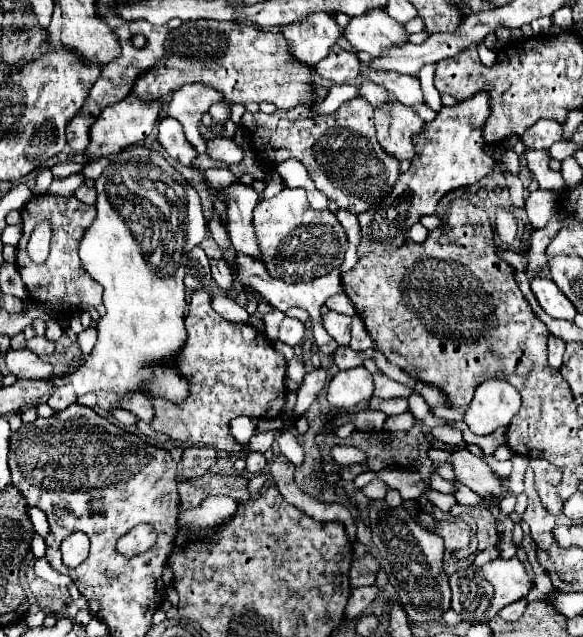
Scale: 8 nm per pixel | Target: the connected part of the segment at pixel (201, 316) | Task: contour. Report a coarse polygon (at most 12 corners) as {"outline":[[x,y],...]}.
{"outline":[[193,292],[175,370],[151,428],[237,454],[229,422],[277,418],[285,356]]}

